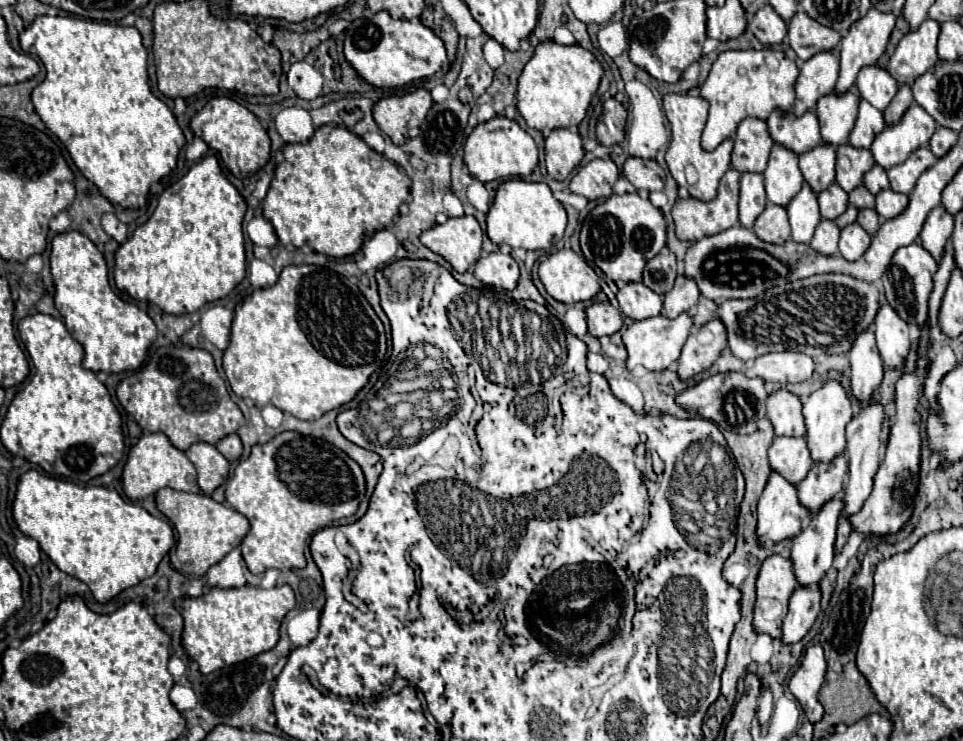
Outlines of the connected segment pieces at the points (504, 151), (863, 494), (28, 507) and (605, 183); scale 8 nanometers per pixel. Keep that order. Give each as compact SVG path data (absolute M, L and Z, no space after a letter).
M495 116L489 122L477 124L475 130L469 134L463 150L465 150L463 158L471 176L483 184L499 178L529 176L539 162L539 150L535 140L515 120L509 120L505 116Z
M873 402L869 406L863 406L859 416L853 418L847 424L847 450L845 450L845 456L847 456L847 462L849 462L849 480L847 480L847 484L843 488L843 504L845 506L843 506L843 512L839 516L839 528L837 528L837 540L835 540L837 554L843 550L843 546L847 544L849 534L853 532L853 526L851 526L849 518L861 510L863 502L871 494L873 476L875 476L875 470L879 470L879 452L881 452L879 432L881 432L883 416L885 416L885 410L881 408L881 404Z
M29 470L19 478L17 496L13 502L13 518L19 530L35 538L41 550L53 560L53 564L73 578L85 582L97 602L109 602L125 588L139 584L141 580L155 574L163 556L173 548L173 528L161 518L151 516L145 508L127 502L117 490L103 486L81 486L63 478L51 478L37 470Z
M595 158L587 166L579 168L579 172L571 178L571 192L585 196L587 200L601 200L611 196L611 188L619 178L617 166L613 160Z

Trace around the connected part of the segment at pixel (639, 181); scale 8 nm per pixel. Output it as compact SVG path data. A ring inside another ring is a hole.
M627 158L623 164L623 176L637 188L637 190L647 190L647 192L655 192L655 190L663 190L665 184L663 180L657 176L657 172L653 168L649 168L645 164L643 158Z

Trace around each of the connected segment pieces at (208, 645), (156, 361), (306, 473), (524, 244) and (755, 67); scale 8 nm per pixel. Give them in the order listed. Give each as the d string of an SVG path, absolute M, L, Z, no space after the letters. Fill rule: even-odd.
M241 586L241 588L211 588L209 594L203 594L199 598L185 598L181 602L181 614L185 618L183 628L183 648L187 654L199 664L199 670L203 674L211 674L219 668L243 662L247 658L253 658L261 652L271 650L279 640L279 626L285 614L295 608L295 592L291 586L275 586L271 590L263 590L257 586Z
M157 348L143 368L119 382L117 398L143 430L167 434L179 450L187 450L195 442L217 444L245 424L239 406L229 398L213 356L201 348Z
M281 432L267 444L253 446L251 456L247 460L241 460L239 466L235 468L235 474L227 480L225 496L227 496L227 502L237 512L241 512L251 524L241 544L247 568L253 574L261 574L269 568L299 570L299 568L305 568L307 564L305 544L311 540L311 536L317 530L329 526L333 520L349 518L357 512L359 502L365 496L365 476L361 466L337 446L321 438L303 436L299 432Z
M507 180L497 188L497 196L487 212L487 236L493 244L509 244L523 250L551 250L565 232L567 214L561 202L557 202L543 182Z
M771 48L721 52L709 70L709 76L699 86L699 96L709 102L709 118L701 138L703 150L711 152L723 140L731 138L743 118L767 120L773 110L779 110L783 116L789 116L795 100L793 82L797 80L797 74L799 74L797 64L791 62L783 52ZM767 56L777 58L779 66L769 68L765 62Z

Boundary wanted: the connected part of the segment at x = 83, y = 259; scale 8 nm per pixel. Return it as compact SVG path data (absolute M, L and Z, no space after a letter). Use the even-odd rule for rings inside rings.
M77 230L57 234L51 250L51 274L55 282L55 306L65 318L71 336L85 350L83 366L107 374L137 370L157 338L157 326L145 310L115 294L109 284L107 262L97 246Z

